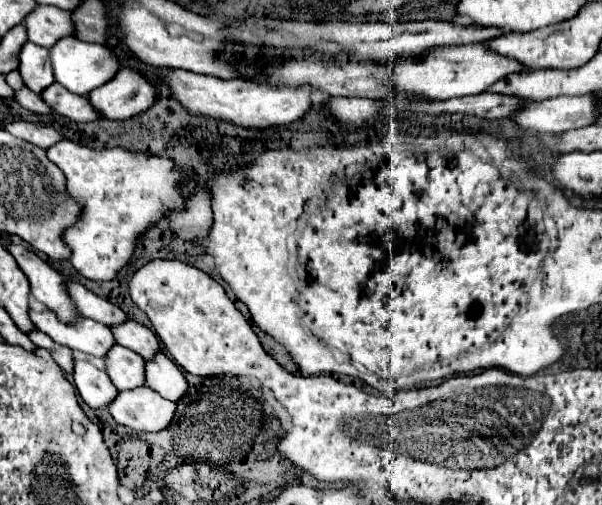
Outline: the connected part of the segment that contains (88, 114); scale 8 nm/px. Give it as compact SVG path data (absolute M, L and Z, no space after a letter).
M53 83L47 91L41 93L41 97L51 105L55 113L73 121L97 121L101 117L87 97L75 95L59 83Z

